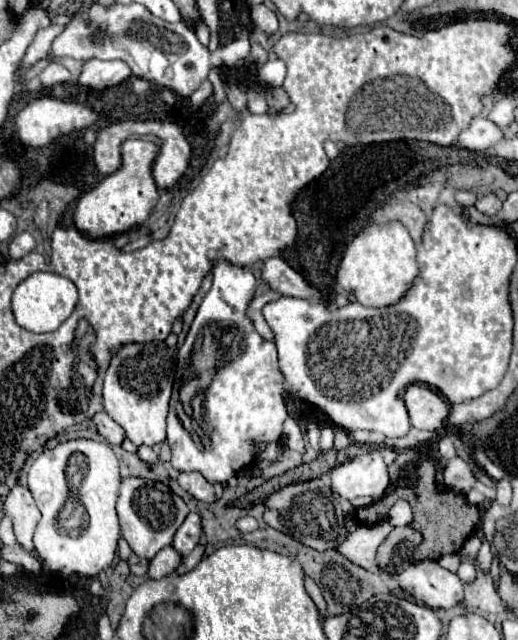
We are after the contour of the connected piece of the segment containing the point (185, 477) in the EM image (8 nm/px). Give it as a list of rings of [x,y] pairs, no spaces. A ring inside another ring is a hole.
[[[191,471],[191,473],[179,473],[179,485],[187,493],[191,493],[197,501],[211,503],[211,501],[217,499],[215,497],[215,485],[211,485],[201,473],[195,473],[195,471]],[[211,493],[213,493],[213,497],[211,497]]]

